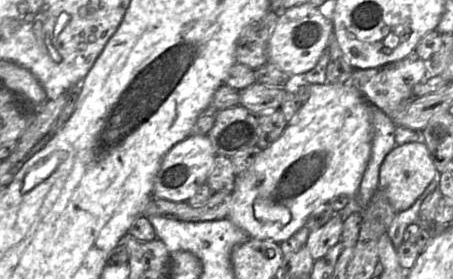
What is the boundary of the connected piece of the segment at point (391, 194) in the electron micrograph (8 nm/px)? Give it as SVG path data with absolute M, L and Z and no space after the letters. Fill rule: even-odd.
M424 142L396 145L384 158L379 171L379 189L400 213L409 209L433 180L437 169Z

